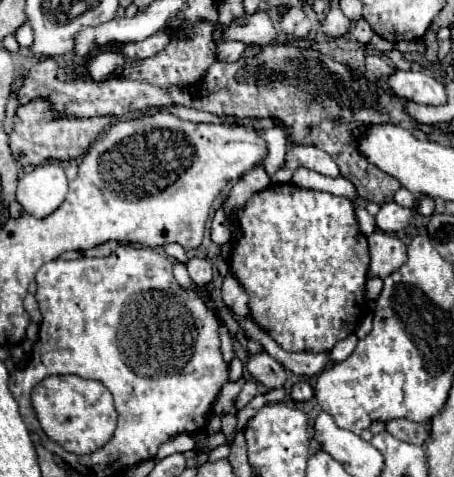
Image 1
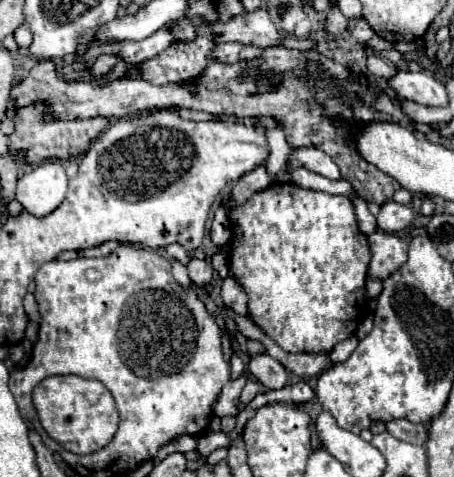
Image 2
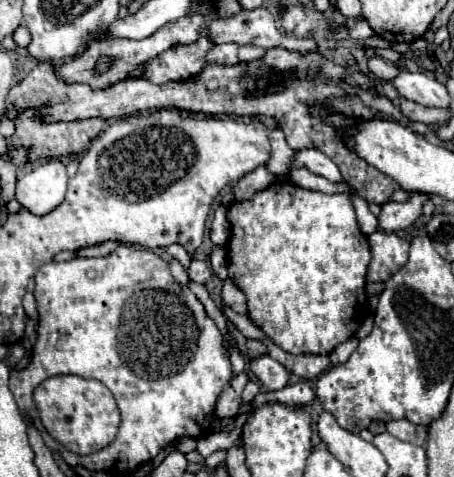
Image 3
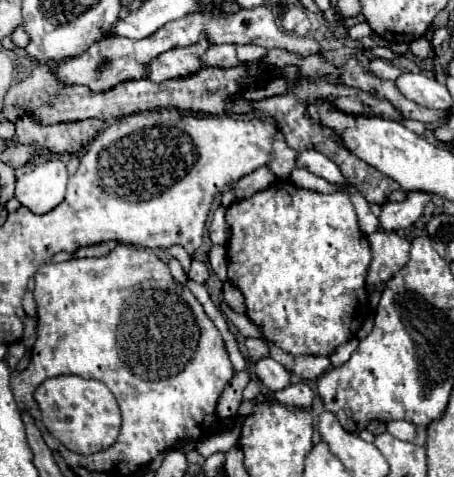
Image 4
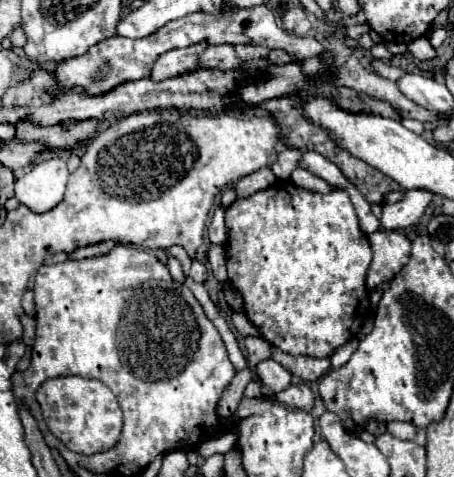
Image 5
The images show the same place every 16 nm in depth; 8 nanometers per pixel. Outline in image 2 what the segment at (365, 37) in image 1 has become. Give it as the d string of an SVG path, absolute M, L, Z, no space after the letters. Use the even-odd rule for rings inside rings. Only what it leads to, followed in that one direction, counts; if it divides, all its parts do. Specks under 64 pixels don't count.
M360 20L360 24L356 24L352 30L350 30L350 36L360 40L360 42L366 42L372 38L372 28L368 26L366 20Z

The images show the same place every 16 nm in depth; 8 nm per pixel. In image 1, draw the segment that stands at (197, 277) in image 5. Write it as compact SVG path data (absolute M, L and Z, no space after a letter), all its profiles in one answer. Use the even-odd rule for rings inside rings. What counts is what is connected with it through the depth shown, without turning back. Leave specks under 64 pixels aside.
M192 258L188 264L188 274L190 278L198 284L198 286L206 286L212 280L212 264L208 260L200 260L200 258Z

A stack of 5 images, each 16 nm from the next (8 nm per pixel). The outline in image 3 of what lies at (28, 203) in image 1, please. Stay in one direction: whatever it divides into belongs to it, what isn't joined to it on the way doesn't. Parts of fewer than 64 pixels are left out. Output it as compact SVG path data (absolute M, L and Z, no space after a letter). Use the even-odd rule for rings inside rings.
M50 158L18 178L16 200L36 216L48 214L64 200L66 182L68 174L64 162Z

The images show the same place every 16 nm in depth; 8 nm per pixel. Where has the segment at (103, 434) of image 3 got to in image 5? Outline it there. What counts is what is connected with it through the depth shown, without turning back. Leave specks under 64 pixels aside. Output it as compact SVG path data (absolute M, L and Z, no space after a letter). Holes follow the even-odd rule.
M80 376L52 378L40 386L36 398L42 406L44 420L50 432L56 438L60 438L66 444L66 448L70 448L72 452L90 456L106 452L120 442L124 426L122 408L112 390L104 386L100 380L86 380Z

